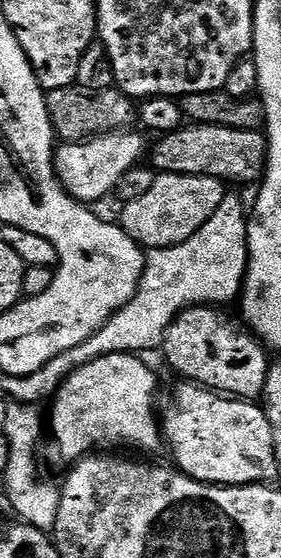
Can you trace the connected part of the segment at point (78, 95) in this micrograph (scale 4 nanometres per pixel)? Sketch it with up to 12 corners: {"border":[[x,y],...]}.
{"border":[[119,89],[47,92],[57,140],[129,130],[137,104]]}

